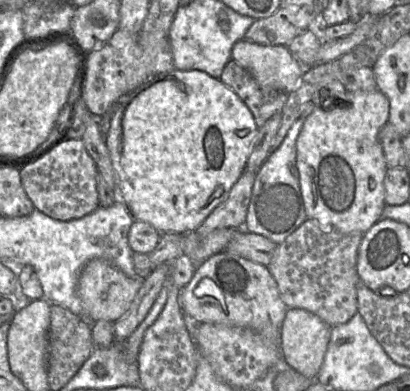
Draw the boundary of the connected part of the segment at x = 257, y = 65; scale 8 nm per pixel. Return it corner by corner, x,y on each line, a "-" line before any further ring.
242,39
231,48
231,60
245,69
264,89
285,93
298,86
304,67
285,45
260,45

